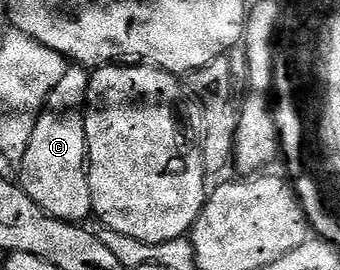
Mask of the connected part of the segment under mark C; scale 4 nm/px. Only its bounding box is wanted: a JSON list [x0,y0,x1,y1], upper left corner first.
[19,66,94,222]

